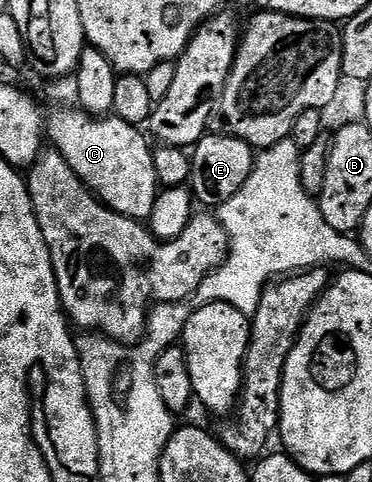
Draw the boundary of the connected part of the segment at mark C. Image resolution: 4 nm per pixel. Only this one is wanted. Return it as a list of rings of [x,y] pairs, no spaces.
[[[85,111],[59,113],[62,114],[50,121],[53,148],[62,154],[74,174],[103,205],[134,221],[145,222],[152,215],[152,207],[160,192],[154,149],[147,134],[139,126],[124,123],[113,115],[92,117]]]

